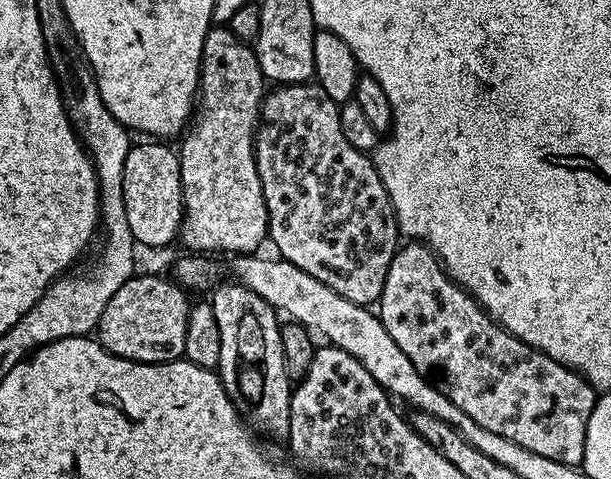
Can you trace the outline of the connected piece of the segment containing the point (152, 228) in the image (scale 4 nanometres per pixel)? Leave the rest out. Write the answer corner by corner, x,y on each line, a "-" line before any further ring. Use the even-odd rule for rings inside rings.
160,140
137,141
130,156
126,156
124,199
126,220
130,220
130,232
141,247
168,246
171,242
175,243
180,232
180,222
184,218
179,153

